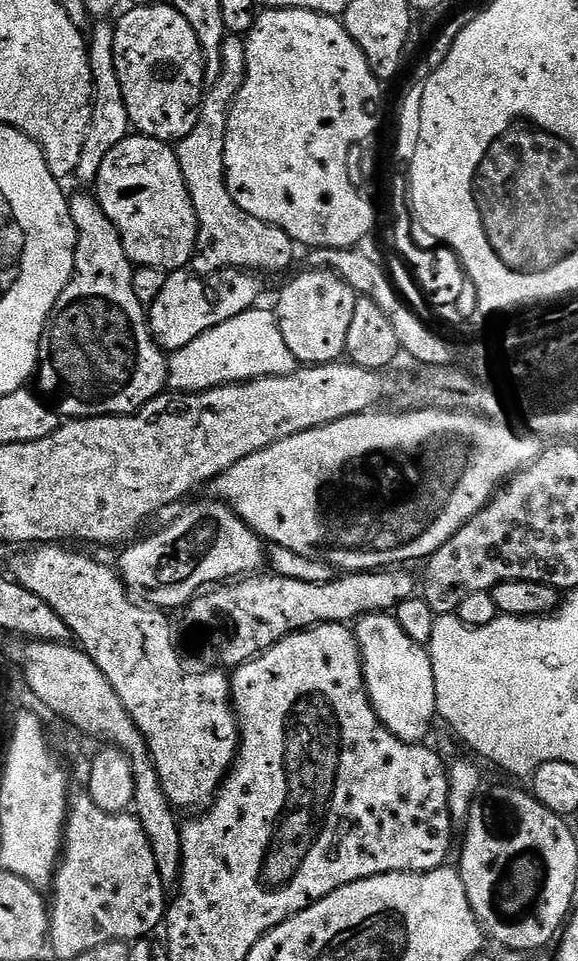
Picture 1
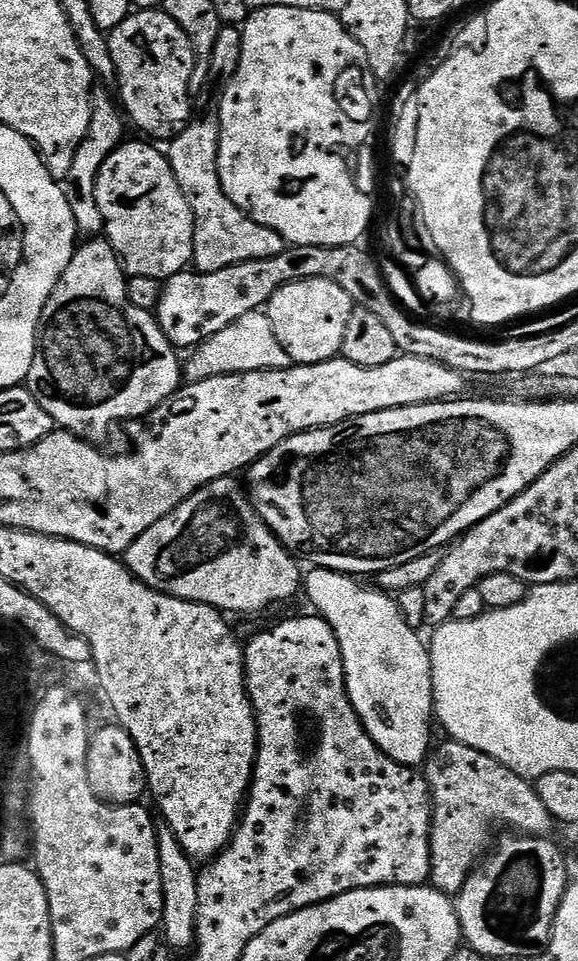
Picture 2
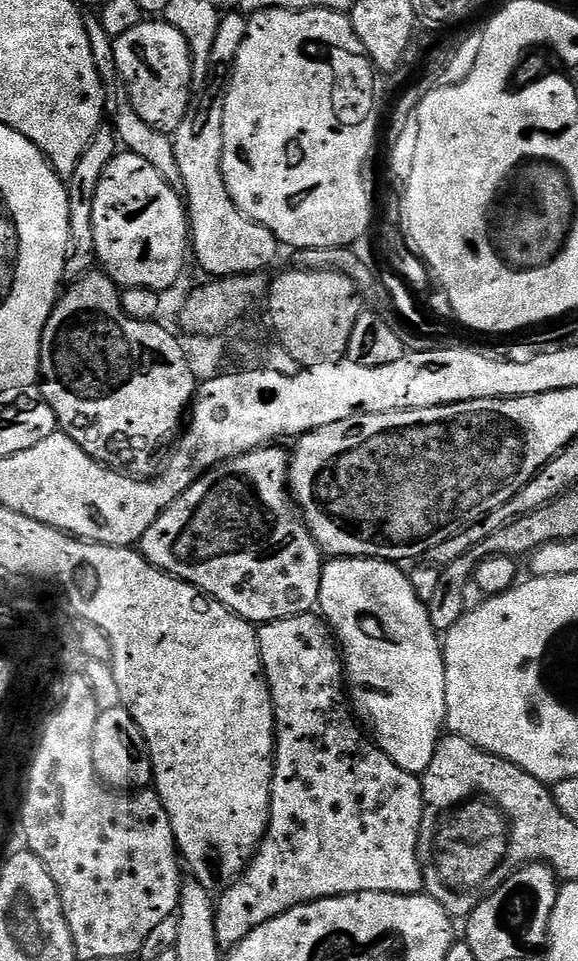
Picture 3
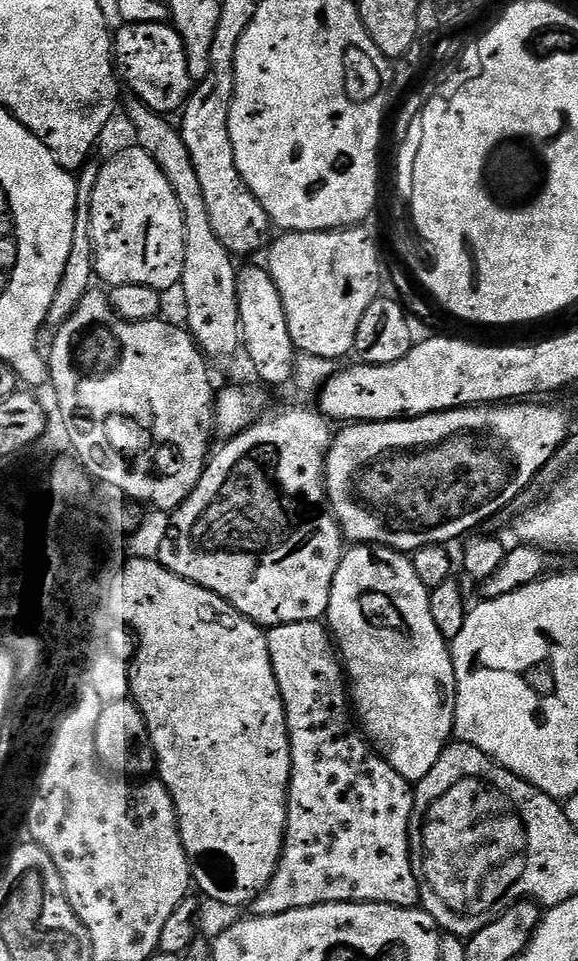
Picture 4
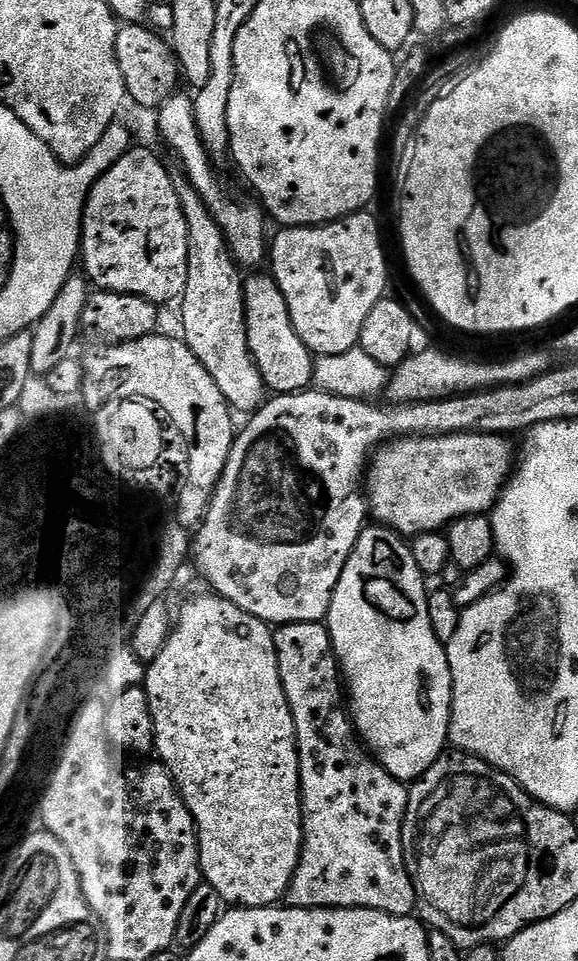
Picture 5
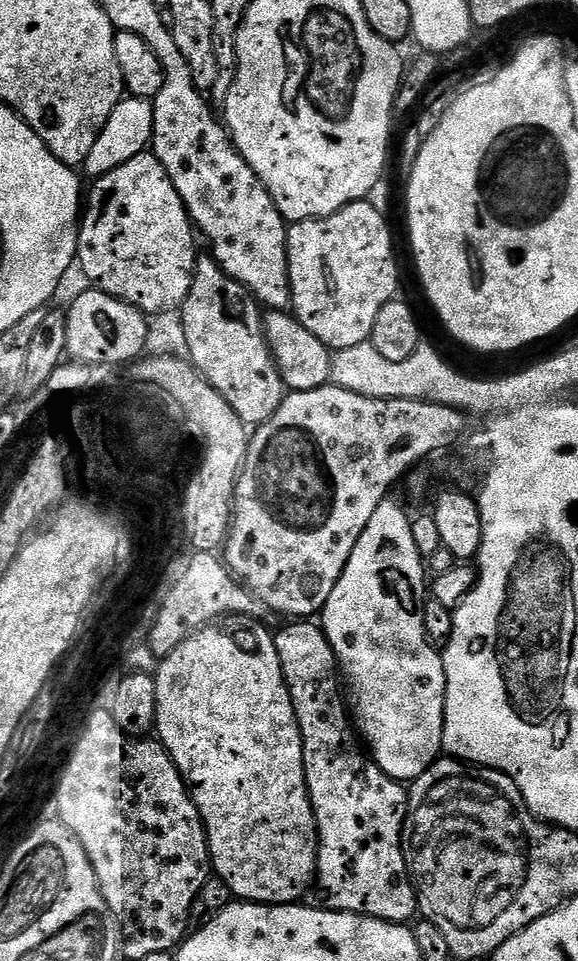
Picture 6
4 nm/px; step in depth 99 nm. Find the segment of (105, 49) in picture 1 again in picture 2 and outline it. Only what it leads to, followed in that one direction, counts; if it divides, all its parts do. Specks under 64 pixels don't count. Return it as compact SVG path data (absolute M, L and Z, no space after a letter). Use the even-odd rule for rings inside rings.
M93 91L90 130L74 154L74 166L70 166L70 174L66 181L70 210L74 214L77 229L81 233L96 234L103 229L104 219L98 210L98 198L96 197L98 170L102 170L102 162L106 162L106 158L110 158L110 154L114 154L114 150L125 143L124 124L126 125L125 113L114 99L113 93L111 96L108 92Z

